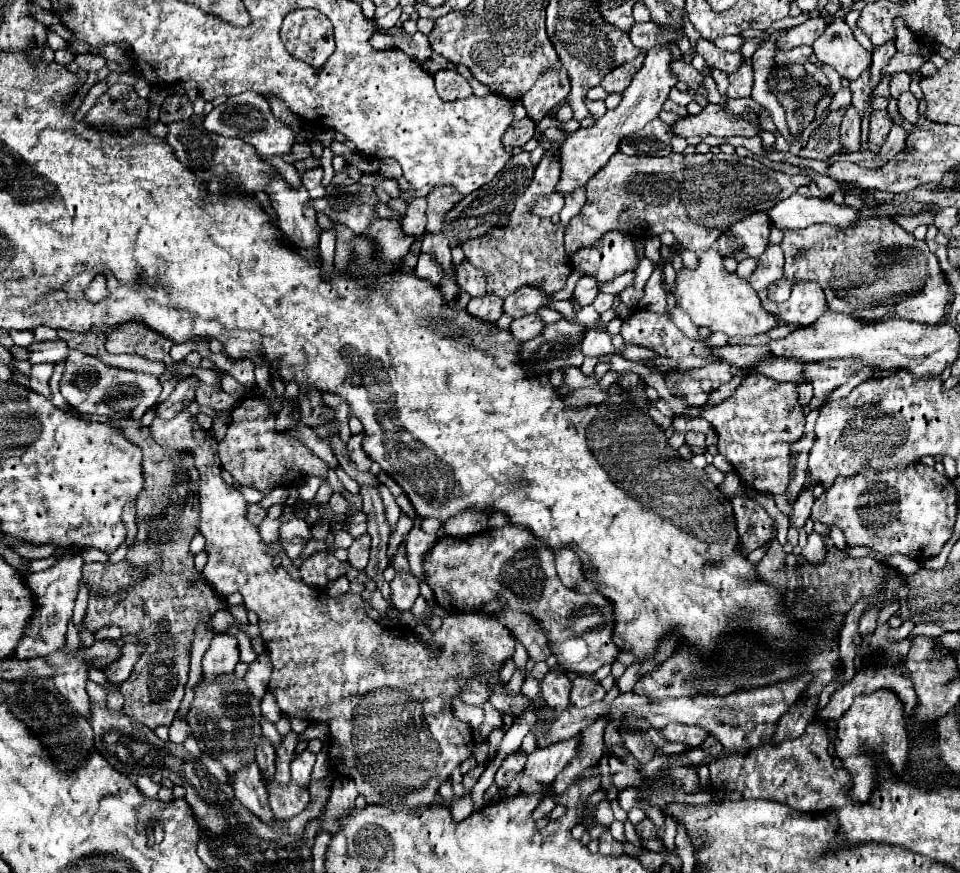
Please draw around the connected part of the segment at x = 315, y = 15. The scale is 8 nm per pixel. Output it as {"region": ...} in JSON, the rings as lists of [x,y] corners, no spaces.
{"region":[[[293,10],[285,16],[281,28],[281,40],[285,48],[313,68],[323,68],[325,60],[335,52],[335,40],[321,40],[321,12]]]}

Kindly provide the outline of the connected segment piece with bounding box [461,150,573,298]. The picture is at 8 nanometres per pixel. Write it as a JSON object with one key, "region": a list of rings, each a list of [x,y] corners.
{"region":[[[545,150],[541,162],[535,168],[533,180],[529,188],[519,196],[515,202],[515,210],[511,212],[511,222],[505,228],[495,228],[491,232],[475,232],[469,236],[469,240],[463,240],[461,248],[465,252],[467,262],[471,262],[475,268],[483,270],[487,274],[487,292],[507,298],[517,288],[529,284],[535,288],[545,290],[547,294],[553,294],[565,288],[565,282],[569,274],[573,272],[571,264],[565,258],[563,250],[563,224],[553,224],[549,218],[539,218],[529,212],[529,208],[535,204],[537,196],[555,192],[557,180],[561,172],[559,152]]]}

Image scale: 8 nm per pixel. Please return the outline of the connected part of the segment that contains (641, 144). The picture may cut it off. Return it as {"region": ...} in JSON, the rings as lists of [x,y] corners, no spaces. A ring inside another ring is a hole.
{"region":[[[663,120],[649,122],[643,130],[627,136],[619,144],[619,152],[629,156],[669,156],[671,150],[673,128]]]}

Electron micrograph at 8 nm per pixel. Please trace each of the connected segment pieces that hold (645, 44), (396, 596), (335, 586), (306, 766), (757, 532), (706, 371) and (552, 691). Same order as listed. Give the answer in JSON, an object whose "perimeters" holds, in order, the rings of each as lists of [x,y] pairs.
{"perimeters":[[[[645,22],[645,24],[635,24],[631,28],[631,42],[637,44],[641,50],[649,50],[657,46],[657,34],[659,34],[659,24],[655,22]]],[[[397,574],[391,582],[391,602],[397,610],[411,610],[415,598],[419,596],[419,580],[409,574]]],[[[341,576],[341,578],[337,578],[337,580],[331,580],[331,582],[325,586],[325,592],[327,592],[329,596],[333,596],[333,598],[345,594],[347,590],[349,590],[349,580],[347,580],[345,576]]],[[[305,750],[301,752],[297,758],[293,758],[291,762],[291,778],[297,782],[297,784],[309,784],[309,776],[311,776],[311,770],[313,770],[313,764],[315,764],[315,754]]],[[[747,494],[743,496],[733,496],[731,498],[733,510],[735,510],[735,520],[737,520],[737,530],[741,536],[741,552],[749,554],[755,548],[765,546],[773,534],[775,534],[775,524],[771,516],[763,510],[763,506],[749,498]]],[[[711,362],[699,370],[685,370],[685,374],[689,374],[691,378],[697,378],[697,380],[709,378],[711,382],[721,382],[721,384],[727,384],[733,380],[731,366],[727,362]]],[[[549,672],[541,680],[541,694],[549,708],[563,712],[569,706],[569,694],[571,694],[571,680],[565,672]]]]}

